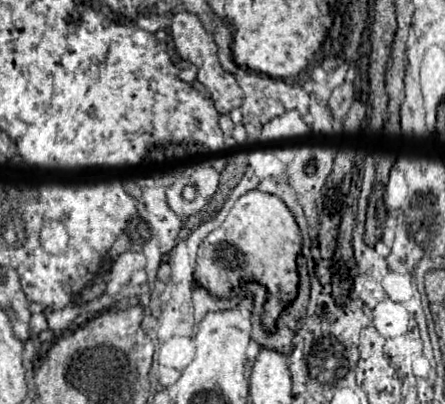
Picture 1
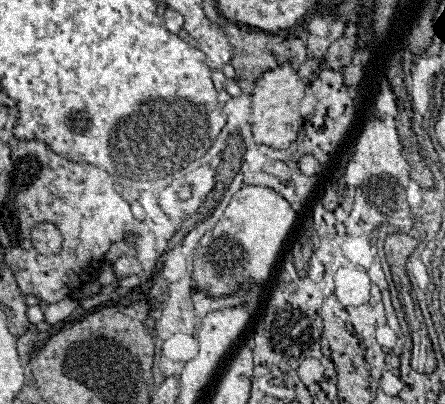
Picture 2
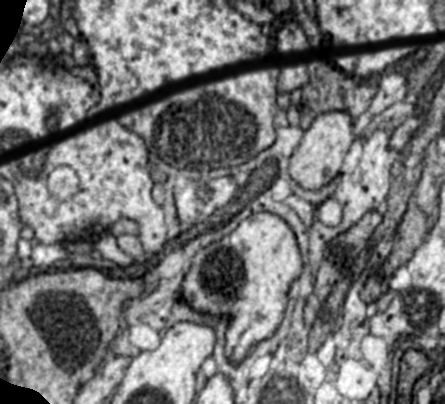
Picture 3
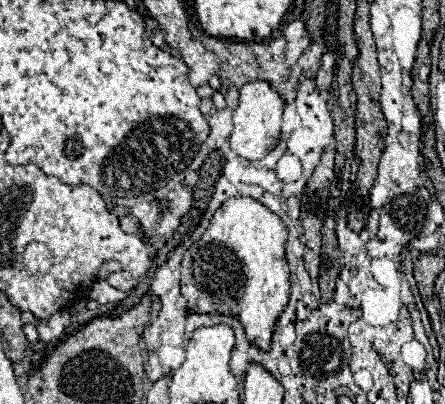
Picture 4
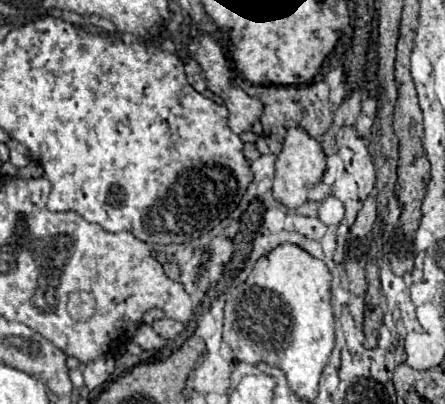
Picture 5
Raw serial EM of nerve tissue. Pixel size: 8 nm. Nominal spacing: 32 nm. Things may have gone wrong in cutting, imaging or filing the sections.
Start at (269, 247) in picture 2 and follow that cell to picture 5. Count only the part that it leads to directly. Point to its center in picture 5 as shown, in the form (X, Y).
(282, 315)

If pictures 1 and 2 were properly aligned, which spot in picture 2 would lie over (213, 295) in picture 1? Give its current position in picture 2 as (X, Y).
(211, 292)

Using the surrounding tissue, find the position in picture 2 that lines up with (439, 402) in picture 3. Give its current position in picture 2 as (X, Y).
(439, 275)

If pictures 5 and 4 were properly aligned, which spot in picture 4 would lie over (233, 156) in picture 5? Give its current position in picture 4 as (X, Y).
(191, 110)

